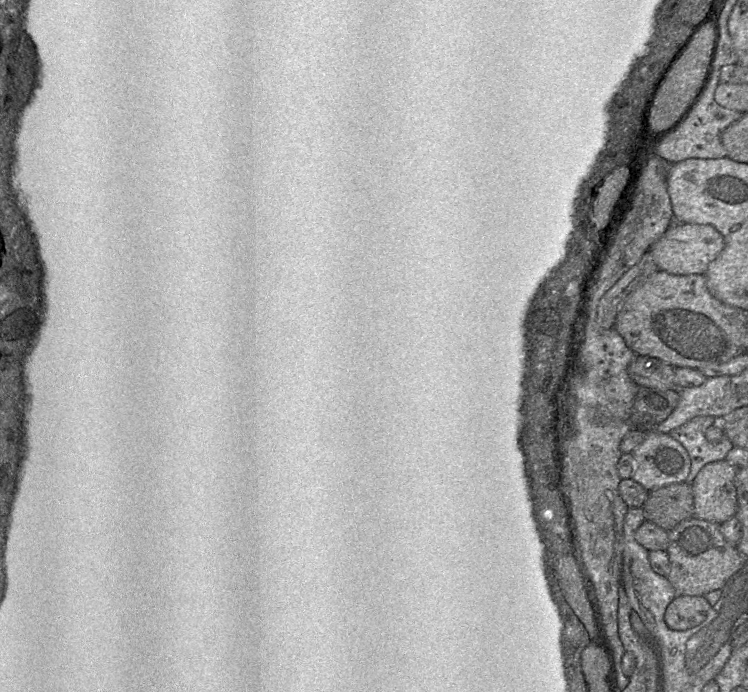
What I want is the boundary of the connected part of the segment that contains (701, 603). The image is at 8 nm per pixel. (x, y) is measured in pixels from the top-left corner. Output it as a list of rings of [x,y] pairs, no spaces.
[[[677,595],[666,609],[665,621],[671,629],[685,631],[703,623],[710,610],[704,596]]]

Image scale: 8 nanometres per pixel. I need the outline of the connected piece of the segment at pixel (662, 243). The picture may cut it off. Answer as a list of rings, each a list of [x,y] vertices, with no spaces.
[[[673,223],[649,251],[659,270],[673,275],[705,275],[709,264],[717,258],[724,246],[724,237],[710,225]]]

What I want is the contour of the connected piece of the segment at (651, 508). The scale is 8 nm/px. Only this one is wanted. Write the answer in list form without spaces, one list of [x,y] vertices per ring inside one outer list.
[[[682,482],[649,491],[642,508],[646,520],[666,531],[671,531],[682,521],[694,516],[692,487]]]

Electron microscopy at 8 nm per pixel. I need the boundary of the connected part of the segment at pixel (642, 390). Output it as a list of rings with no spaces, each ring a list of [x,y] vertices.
[[[640,386],[629,422],[633,428],[654,429],[672,414],[679,401],[679,389],[660,391]]]

